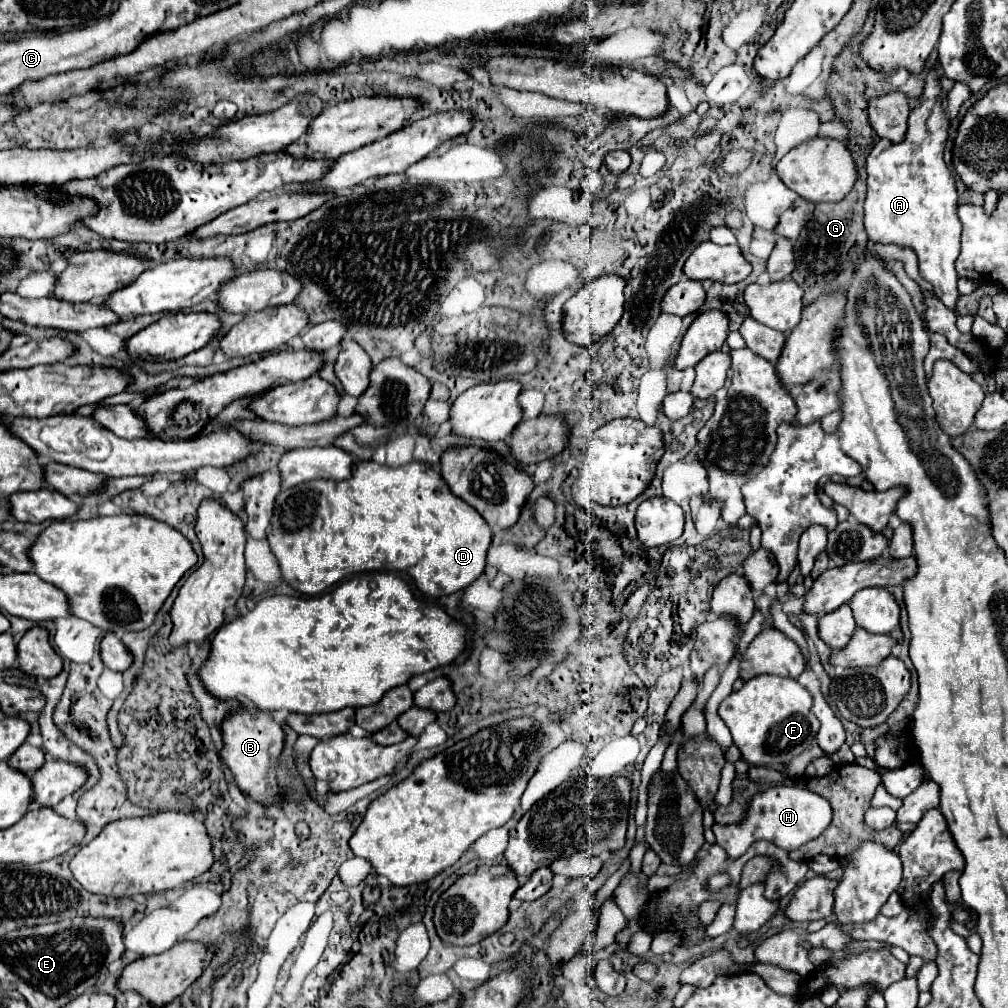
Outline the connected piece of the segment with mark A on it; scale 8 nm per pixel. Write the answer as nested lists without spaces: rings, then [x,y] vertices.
[[[934,64],[926,76],[920,104],[910,112],[908,132],[900,144],[880,140],[868,156],[868,194],[864,204],[864,224],[870,242],[900,244],[914,248],[920,276],[934,286],[944,306],[954,310],[960,296],[956,288],[958,274],[954,262],[960,254],[962,224],[956,214],[958,192],[950,168],[944,162],[948,140],[948,118],[940,88],[940,64]]]

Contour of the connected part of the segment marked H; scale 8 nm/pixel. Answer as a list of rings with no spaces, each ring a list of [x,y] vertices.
[[[772,786],[766,792],[756,794],[752,798],[748,814],[738,824],[715,822],[712,831],[718,844],[728,852],[730,858],[740,858],[750,848],[750,844],[758,840],[772,842],[786,852],[800,848],[802,844],[820,836],[830,824],[830,820],[832,820],[832,808],[826,798],[794,786]]]

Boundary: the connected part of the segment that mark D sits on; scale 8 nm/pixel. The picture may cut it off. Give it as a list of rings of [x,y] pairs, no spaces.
[[[356,462],[348,480],[310,480],[276,496],[268,542],[286,582],[308,596],[322,594],[356,572],[408,570],[416,586],[430,598],[464,590],[484,570],[492,530],[462,498],[456,498],[442,476],[426,462],[388,468],[376,462]]]

